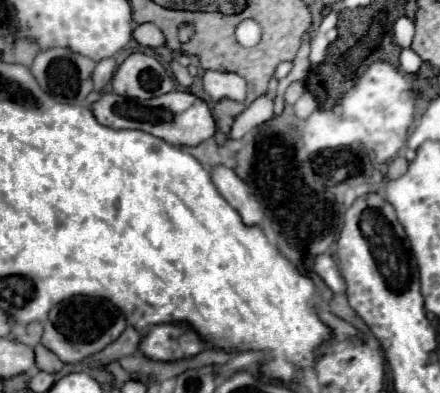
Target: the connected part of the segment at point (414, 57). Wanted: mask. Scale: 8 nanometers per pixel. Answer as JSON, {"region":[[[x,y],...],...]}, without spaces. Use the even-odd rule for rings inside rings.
{"region":[[[402,48],[402,54],[400,54],[400,70],[402,72],[416,74],[420,64],[422,64],[422,60],[420,60],[420,56],[412,48]]]}

